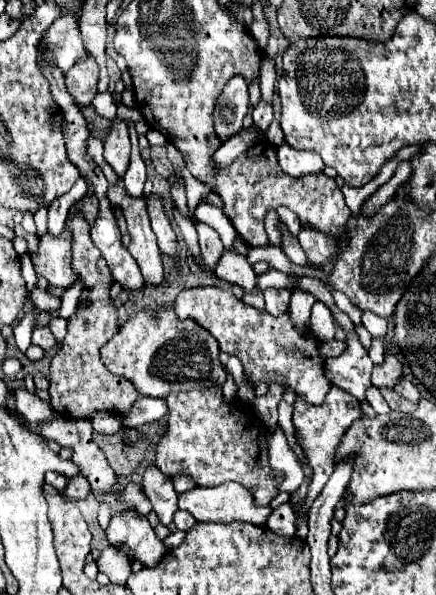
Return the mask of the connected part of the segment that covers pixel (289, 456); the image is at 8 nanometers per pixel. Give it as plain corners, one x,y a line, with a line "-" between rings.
280,426
272,428
268,434
268,462
276,472
284,474
284,482
278,486
280,492
296,492
304,480
304,470
296,452
286,442

